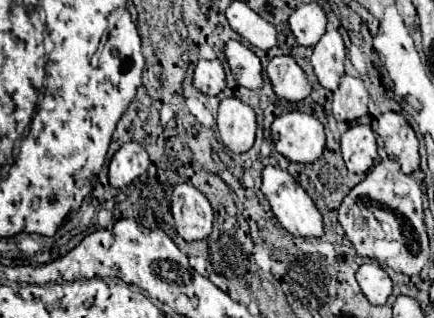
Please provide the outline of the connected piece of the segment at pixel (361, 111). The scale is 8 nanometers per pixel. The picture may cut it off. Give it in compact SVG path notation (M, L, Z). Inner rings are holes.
M345 75L333 95L333 117L337 121L355 121L367 113L367 101L369 93L363 87L363 81Z

